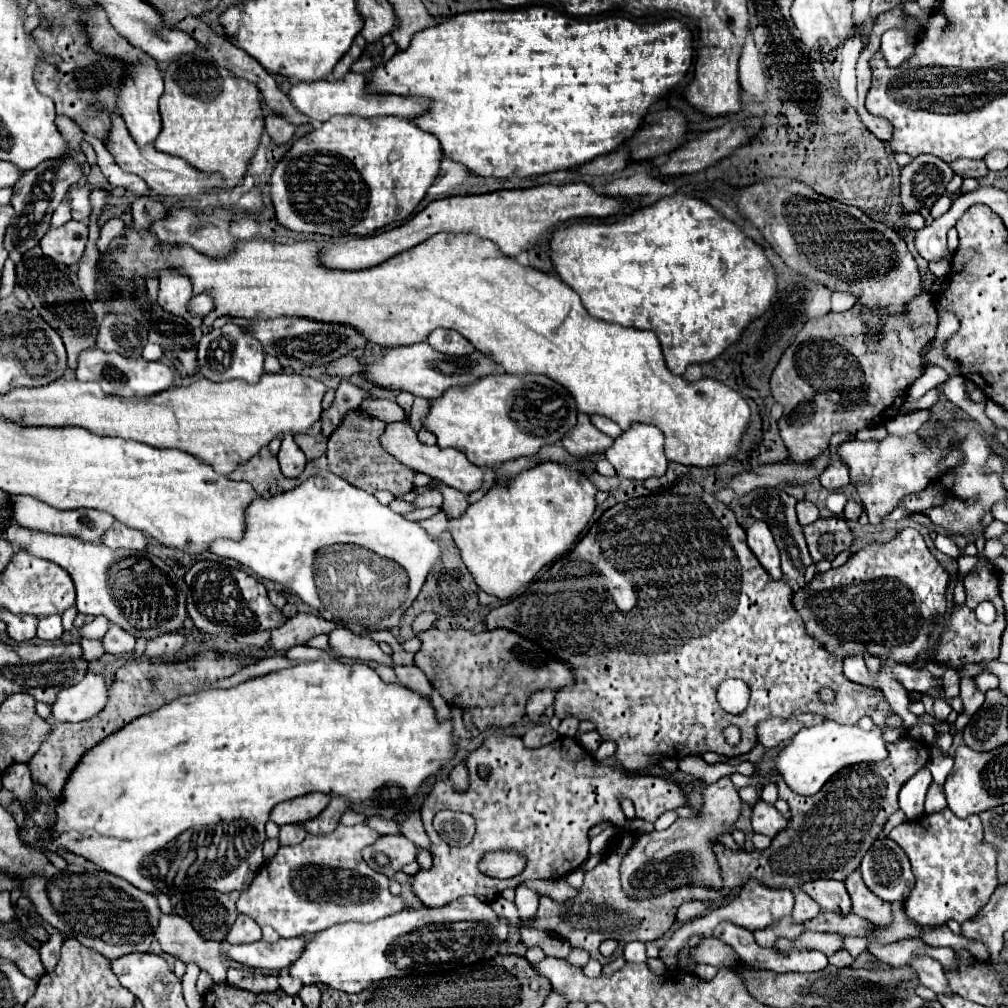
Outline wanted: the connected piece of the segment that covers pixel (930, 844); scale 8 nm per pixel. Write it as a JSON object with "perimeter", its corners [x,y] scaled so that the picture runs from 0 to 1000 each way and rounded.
{"perimeter":[[[942,803],[917,809],[917,814],[901,814],[883,824],[905,856],[909,880],[899,892],[899,908],[913,920],[937,918],[940,912],[956,916],[964,912],[990,880],[988,842],[976,834],[970,809],[950,813]]]}

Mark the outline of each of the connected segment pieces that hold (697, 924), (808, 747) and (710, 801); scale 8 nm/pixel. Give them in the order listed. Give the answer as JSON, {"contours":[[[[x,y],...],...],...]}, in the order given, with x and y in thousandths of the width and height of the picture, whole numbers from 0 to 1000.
{"contours":[[[[744,872],[722,898],[706,902],[704,906],[694,908],[694,910],[690,910],[690,912],[687,912],[683,916],[679,916],[677,920],[673,920],[671,926],[665,930],[665,934],[655,941],[655,951],[659,953],[659,957],[661,957],[663,963],[669,963],[671,961],[671,947],[681,939],[681,934],[687,928],[696,926],[700,931],[704,931],[707,929],[708,920],[712,916],[716,916],[716,914],[724,914],[724,916],[728,916],[732,920],[738,920],[738,922],[744,922],[744,924],[752,924],[752,922],[762,920],[766,916],[766,912],[774,912],[774,910],[784,908],[786,902],[788,902],[788,888],[786,888],[784,882],[780,882],[780,880],[776,880],[776,882],[764,882],[764,880],[756,878],[754,874]]],[[[817,715],[813,719],[798,721],[796,725],[792,725],[792,729],[772,747],[768,755],[768,765],[776,769],[776,775],[792,789],[808,789],[835,761],[857,755],[859,757],[873,755],[879,753],[879,749],[881,749],[879,737],[871,721],[867,721],[865,725],[855,725],[849,719],[833,719],[827,715]]],[[[724,771],[702,779],[698,785],[698,805],[688,813],[673,813],[661,824],[647,824],[633,828],[617,852],[615,868],[617,880],[625,890],[641,892],[647,888],[657,888],[663,882],[671,882],[681,876],[704,878],[708,882],[716,880],[712,866],[712,856],[706,844],[706,836],[712,834],[714,824],[726,824],[728,814],[734,809],[734,791],[732,783]]]]}

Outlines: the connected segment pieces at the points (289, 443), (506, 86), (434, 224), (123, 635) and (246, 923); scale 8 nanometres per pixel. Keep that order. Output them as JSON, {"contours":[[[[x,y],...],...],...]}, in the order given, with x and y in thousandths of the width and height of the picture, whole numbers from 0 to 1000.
{"contours":[[[[282,432],[280,443],[276,447],[276,457],[278,457],[278,465],[280,465],[282,473],[296,473],[302,467],[304,451],[292,439],[290,432]]],[[[528,5],[520,9],[504,9],[504,11],[468,11],[468,13],[456,13],[450,15],[435,25],[423,27],[421,31],[415,31],[409,37],[409,43],[405,49],[395,51],[385,63],[369,66],[365,72],[365,90],[381,90],[387,94],[421,94],[423,98],[429,98],[429,110],[425,114],[417,114],[411,122],[427,130],[435,136],[438,144],[438,152],[442,158],[448,158],[452,162],[458,162],[466,172],[478,174],[478,176],[494,176],[494,178],[506,178],[506,176],[528,176],[528,174],[540,174],[556,168],[567,168],[573,164],[579,164],[595,154],[601,154],[615,146],[615,142],[623,140],[635,126],[637,116],[641,114],[643,106],[651,102],[661,90],[665,90],[671,82],[675,82],[687,63],[687,33],[677,21],[663,19],[649,25],[635,25],[621,17],[597,17],[597,19],[571,19],[560,13],[554,13],[540,5]]],[[[562,182],[562,184],[536,184],[526,188],[508,188],[508,189],[490,189],[482,193],[460,193],[460,195],[442,195],[429,199],[421,209],[403,219],[401,223],[381,229],[377,233],[353,235],[343,241],[329,241],[319,249],[319,261],[329,267],[365,267],[371,265],[395,251],[401,251],[425,235],[442,229],[442,231],[472,231],[490,239],[502,255],[512,255],[520,247],[534,243],[538,231],[546,225],[563,219],[567,215],[605,215],[615,207],[615,199],[589,191],[581,182]]],[[[109,620],[101,636],[103,636],[105,648],[109,650],[127,650],[133,646],[133,638],[135,638],[135,634],[127,630],[127,626],[123,626],[121,622],[113,622],[113,620]]],[[[236,908],[234,916],[228,920],[228,924],[224,928],[224,934],[228,938],[242,938],[242,936],[258,934],[258,932],[260,932],[260,924],[258,924],[256,916],[244,908]]]]}

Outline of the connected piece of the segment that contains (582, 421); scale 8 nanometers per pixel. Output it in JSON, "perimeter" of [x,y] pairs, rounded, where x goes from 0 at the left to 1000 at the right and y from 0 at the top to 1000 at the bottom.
{"perimeter":[[[573,410],[571,424],[567,428],[563,428],[563,432],[560,432],[558,443],[569,453],[577,453],[581,449],[601,447],[607,441],[607,438],[609,438],[607,434],[603,434],[597,428],[591,428],[591,424],[587,424],[583,412]]]}

